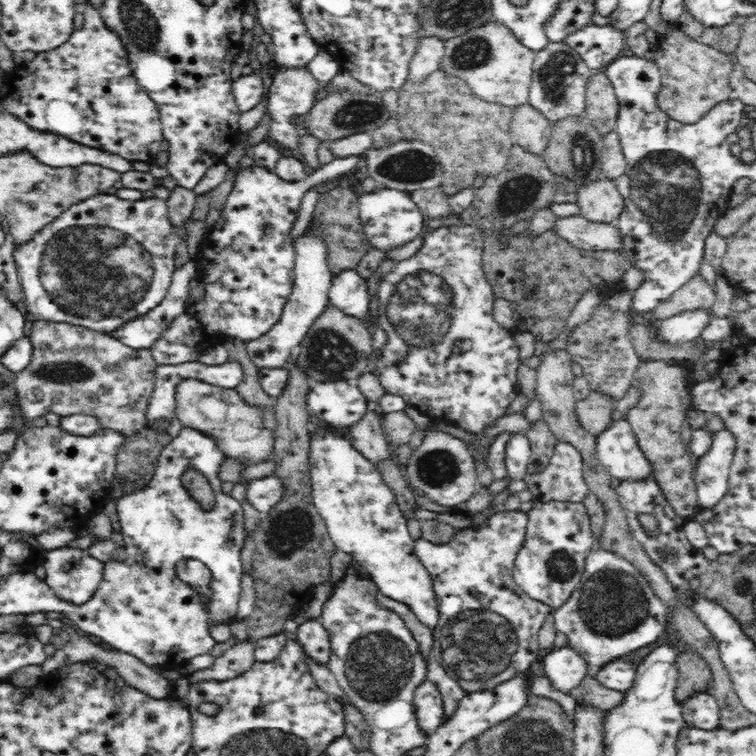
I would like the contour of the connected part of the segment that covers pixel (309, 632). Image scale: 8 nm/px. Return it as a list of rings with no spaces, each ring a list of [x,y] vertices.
[[[310,619],[298,628],[294,639],[300,643],[304,654],[316,663],[324,665],[329,661],[329,637],[322,624]]]

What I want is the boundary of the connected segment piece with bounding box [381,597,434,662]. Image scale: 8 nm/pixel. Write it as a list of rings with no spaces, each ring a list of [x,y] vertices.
[[[381,597],[381,603],[385,609],[391,609],[398,614],[398,616],[403,618],[407,628],[411,630],[412,635],[419,644],[419,651],[427,662],[427,658],[429,657],[433,646],[434,636],[432,629],[427,625],[424,625],[422,621],[418,620],[415,616],[415,612],[412,612],[412,609],[408,605],[398,602],[390,597]]]

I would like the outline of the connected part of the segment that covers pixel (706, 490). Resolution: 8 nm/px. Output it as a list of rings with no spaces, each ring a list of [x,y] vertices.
[[[725,428],[713,434],[710,450],[697,458],[694,483],[701,510],[711,511],[727,496],[735,450],[736,437]]]

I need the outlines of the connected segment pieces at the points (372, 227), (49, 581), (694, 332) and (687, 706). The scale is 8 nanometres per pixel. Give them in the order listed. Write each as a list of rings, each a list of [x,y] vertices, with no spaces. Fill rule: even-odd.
[[[377,188],[374,191],[357,195],[357,199],[364,232],[367,233],[370,243],[376,248],[388,252],[410,242],[416,236],[424,234],[422,223],[425,218],[406,191]]]
[[[69,546],[48,552],[42,565],[46,570],[45,583],[58,598],[70,602],[70,604],[88,602],[92,594],[98,590],[105,566],[104,563],[93,558],[88,550],[70,548]]]
[[[696,309],[659,320],[653,327],[660,341],[678,344],[698,338],[712,319],[709,309]]]
[[[697,692],[681,705],[685,724],[709,731],[719,727],[719,708],[715,696],[711,693]]]

